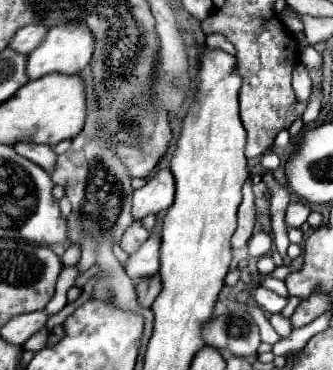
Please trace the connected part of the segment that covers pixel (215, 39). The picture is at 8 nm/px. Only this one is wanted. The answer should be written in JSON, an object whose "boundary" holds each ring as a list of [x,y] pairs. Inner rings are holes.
{"boundary":[[[208,34],[206,36],[206,46],[210,46],[210,48],[222,48],[228,54],[234,54],[236,52],[236,48],[222,34]]]}

